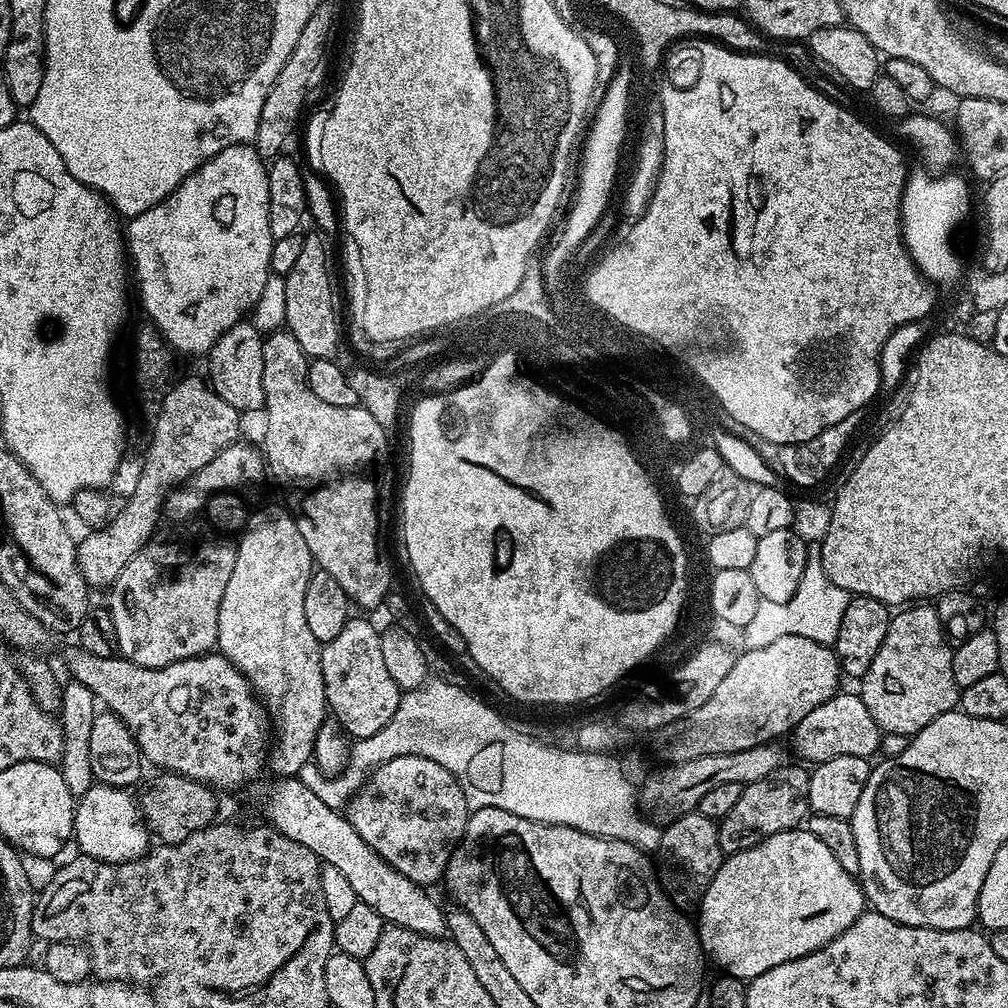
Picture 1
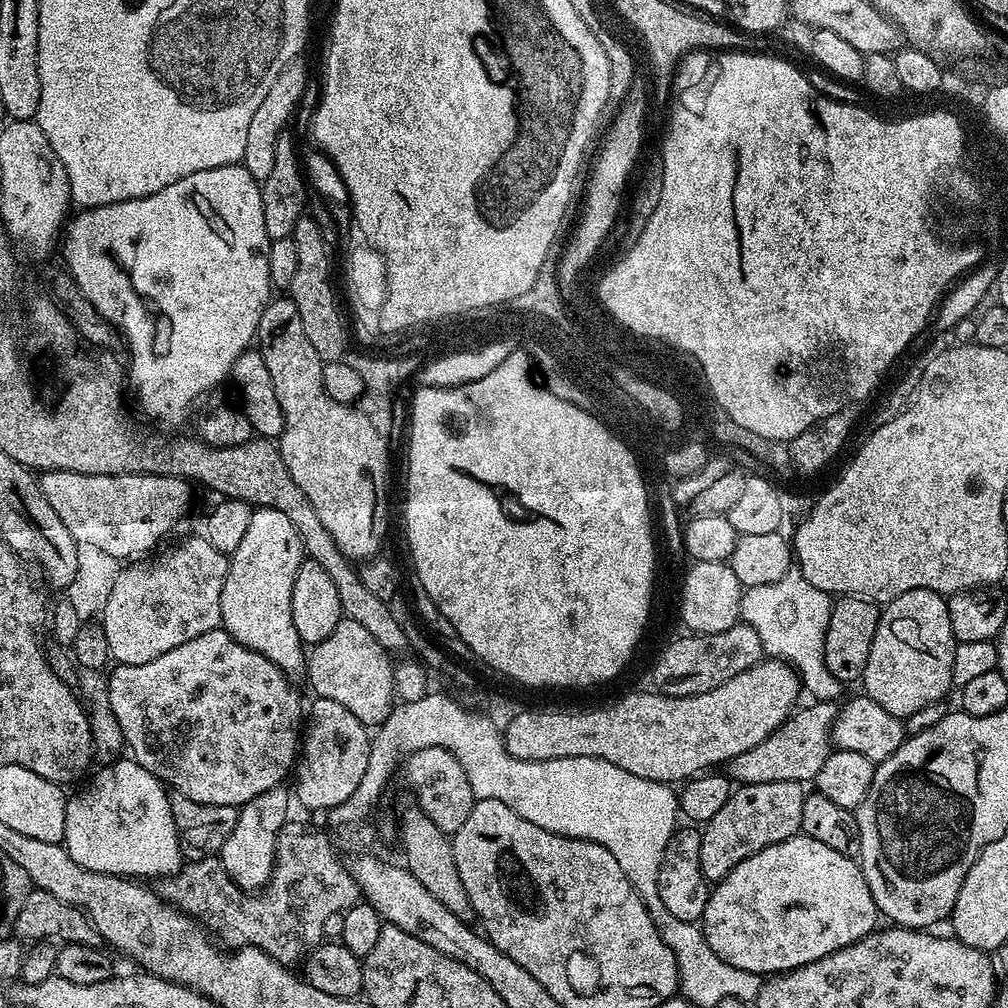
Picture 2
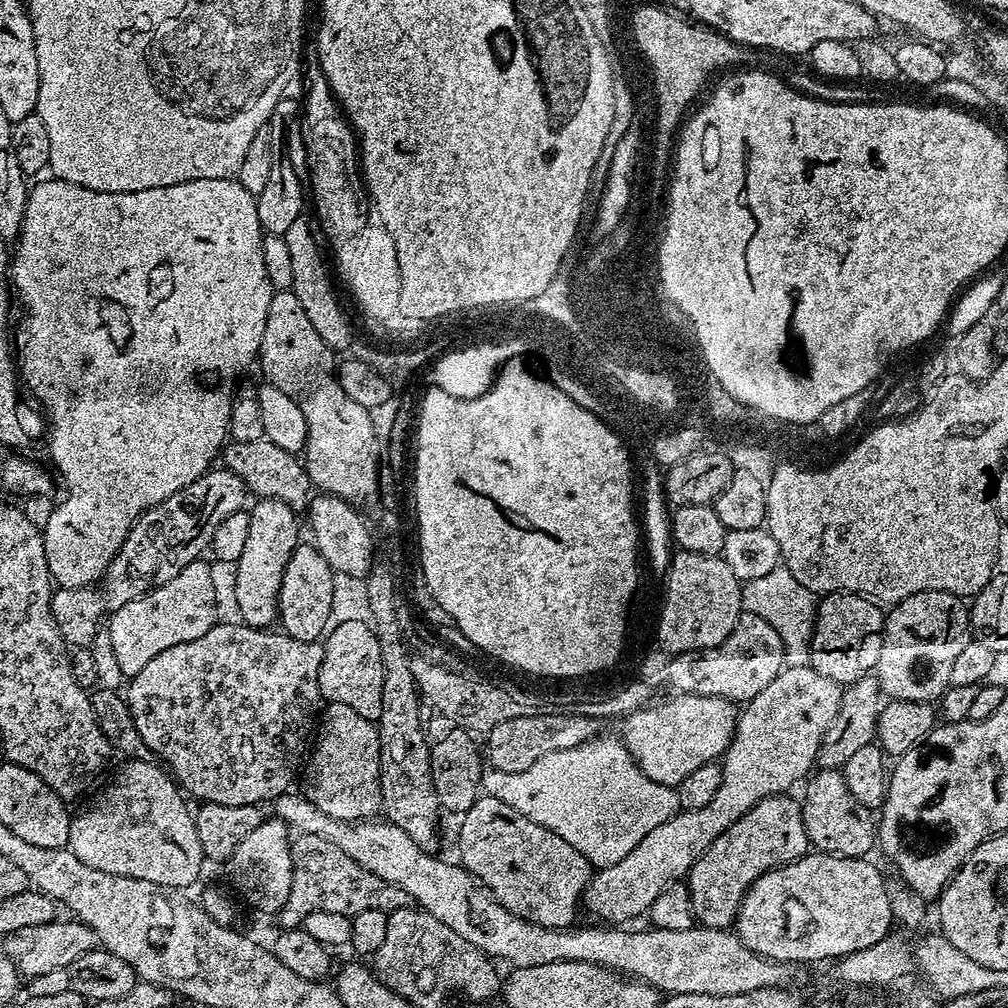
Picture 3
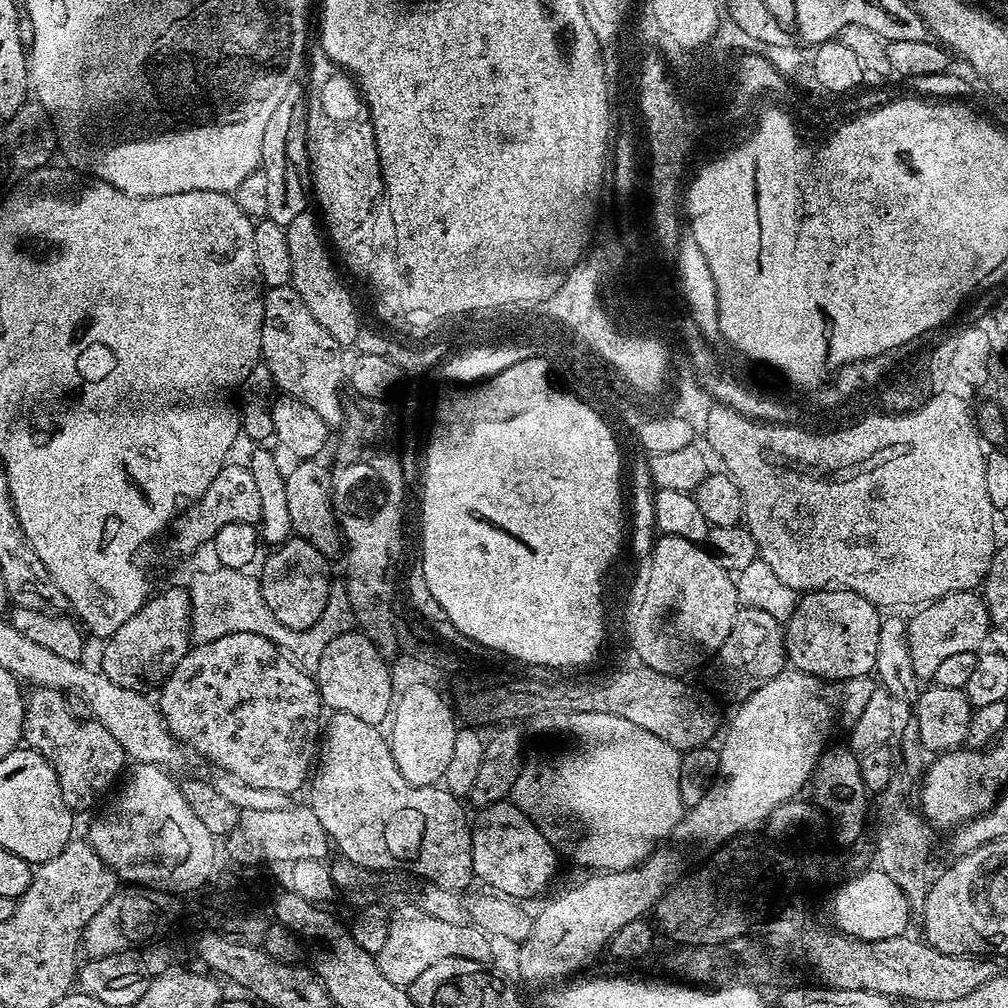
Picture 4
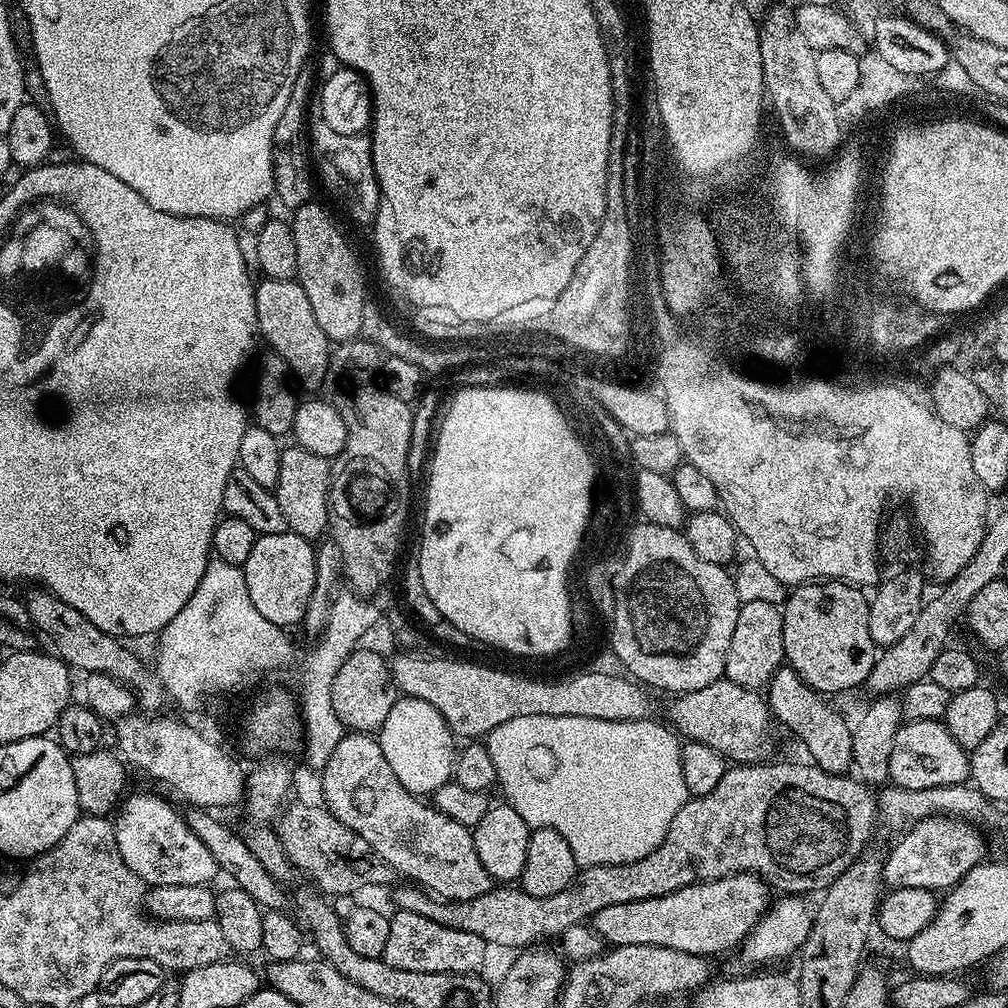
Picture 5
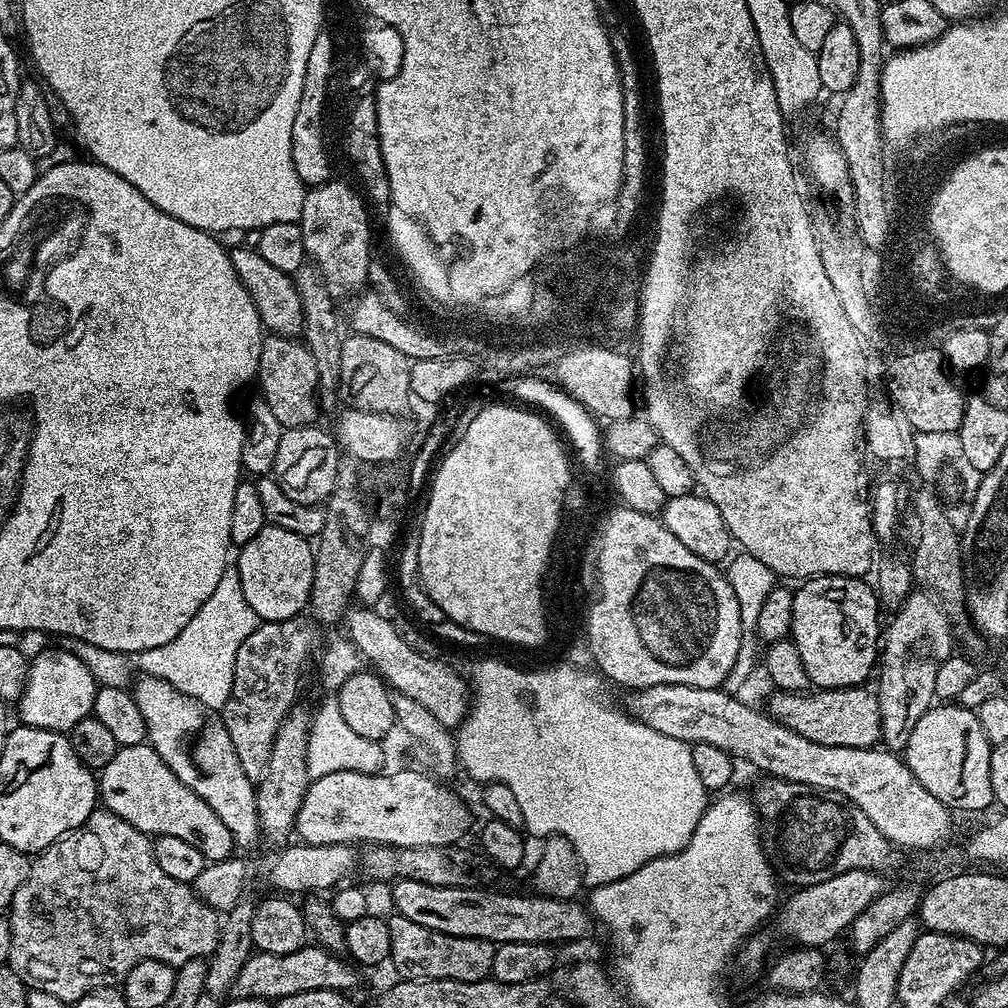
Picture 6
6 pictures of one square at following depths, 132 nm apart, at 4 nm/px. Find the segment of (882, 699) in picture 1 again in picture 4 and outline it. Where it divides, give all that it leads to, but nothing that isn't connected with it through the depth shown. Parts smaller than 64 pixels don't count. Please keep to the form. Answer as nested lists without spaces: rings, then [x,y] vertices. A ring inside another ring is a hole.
[[[975,591],[946,594],[940,600],[923,605],[917,612],[920,613],[913,620],[909,619],[907,626],[910,661],[920,682],[931,681],[945,658],[963,652],[979,653],[989,639],[992,623],[988,617],[988,606],[983,595]]]

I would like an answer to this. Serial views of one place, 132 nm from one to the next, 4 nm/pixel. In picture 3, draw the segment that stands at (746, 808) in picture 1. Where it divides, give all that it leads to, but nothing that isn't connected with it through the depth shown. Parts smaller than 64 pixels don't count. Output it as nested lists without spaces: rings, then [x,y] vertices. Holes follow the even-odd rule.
[[[787,793],[763,799],[707,847],[691,868],[686,883],[695,921],[705,928],[729,929],[736,921],[744,896],[758,877],[771,869],[792,864],[810,850],[801,806]]]

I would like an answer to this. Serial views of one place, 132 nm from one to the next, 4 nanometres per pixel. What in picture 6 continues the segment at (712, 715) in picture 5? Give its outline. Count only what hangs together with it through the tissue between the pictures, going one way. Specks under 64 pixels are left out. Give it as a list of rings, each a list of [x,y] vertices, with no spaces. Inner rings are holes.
[[[857,686],[854,688],[826,688],[823,690],[804,690],[799,693],[786,693],[779,690],[773,691],[767,701],[766,708],[769,715],[773,719],[776,719],[780,724],[786,726],[790,730],[794,730],[795,733],[802,734],[802,738],[806,738],[810,742],[818,742],[822,746],[846,746],[847,748],[875,748],[881,743],[881,731],[880,731],[880,714],[879,714],[879,702],[877,693],[870,690],[867,692],[867,687]]]

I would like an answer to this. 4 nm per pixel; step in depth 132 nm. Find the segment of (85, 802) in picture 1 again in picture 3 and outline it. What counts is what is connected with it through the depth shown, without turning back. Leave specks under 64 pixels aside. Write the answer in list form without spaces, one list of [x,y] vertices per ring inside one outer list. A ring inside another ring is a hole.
[[[125,759],[122,764],[113,774],[112,781],[80,813],[72,816],[67,847],[82,862],[86,862],[86,866],[94,866],[94,870],[106,870],[106,874],[142,878],[142,882],[158,882],[162,886],[188,890],[199,878],[206,865],[206,857],[202,842],[198,842],[196,818],[193,809],[188,809],[185,793],[159,763]]]

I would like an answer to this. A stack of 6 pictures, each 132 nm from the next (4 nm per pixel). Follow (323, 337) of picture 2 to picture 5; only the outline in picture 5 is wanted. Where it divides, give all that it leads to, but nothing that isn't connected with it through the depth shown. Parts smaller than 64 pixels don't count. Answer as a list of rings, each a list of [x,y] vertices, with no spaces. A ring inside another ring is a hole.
[[[316,203],[303,204],[290,216],[294,242],[298,246],[298,270],[295,280],[302,286],[302,290],[306,290],[306,298],[310,298],[314,318],[318,318],[318,326],[322,326],[322,334],[326,334],[332,342],[354,340],[360,336],[362,330],[362,310],[366,306],[370,284],[368,280],[364,281],[364,268],[360,265],[351,242],[344,237],[343,230],[336,225],[335,218],[322,205]]]

